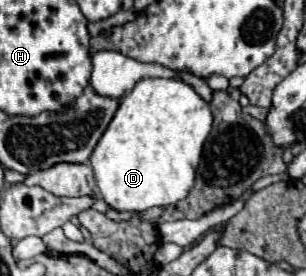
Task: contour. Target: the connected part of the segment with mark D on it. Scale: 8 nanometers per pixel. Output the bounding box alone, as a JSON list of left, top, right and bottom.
[90,79,210,213]

